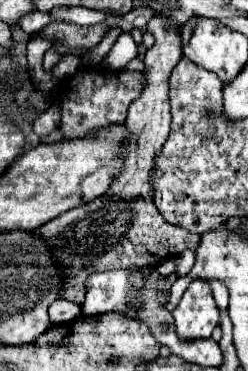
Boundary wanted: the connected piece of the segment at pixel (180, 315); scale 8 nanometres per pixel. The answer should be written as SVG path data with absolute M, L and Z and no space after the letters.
M196 279L180 299L174 313L176 335L180 339L208 339L218 325L218 307L206 281Z

